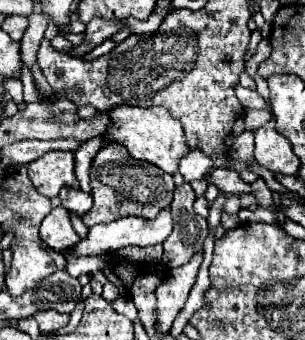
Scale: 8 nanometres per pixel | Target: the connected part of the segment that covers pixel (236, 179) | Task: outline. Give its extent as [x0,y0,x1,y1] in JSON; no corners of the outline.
[208,168,252,194]

